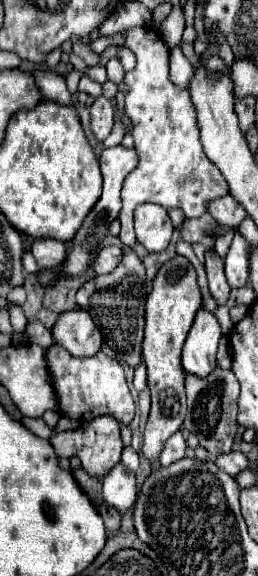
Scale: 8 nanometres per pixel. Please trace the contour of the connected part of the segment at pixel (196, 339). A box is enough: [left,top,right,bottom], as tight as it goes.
[182,306,222,378]

